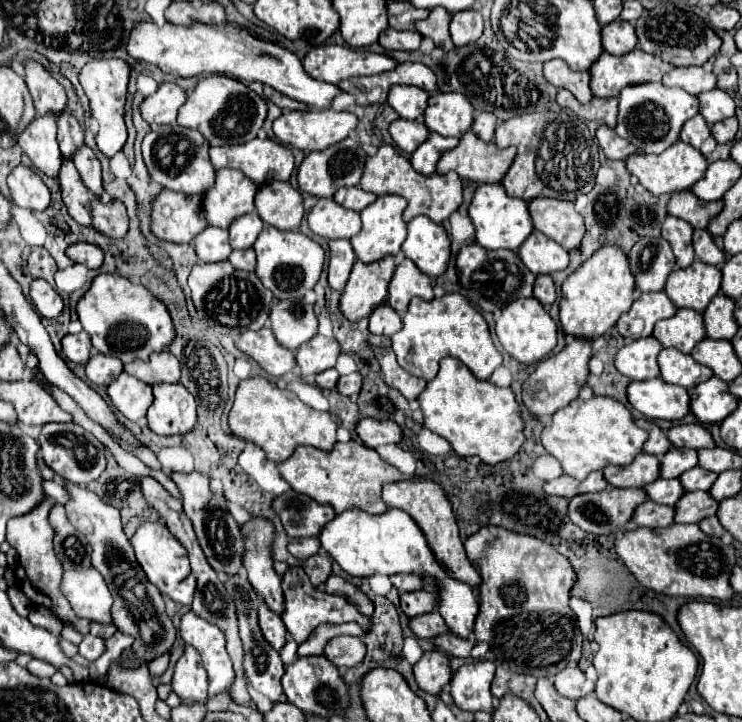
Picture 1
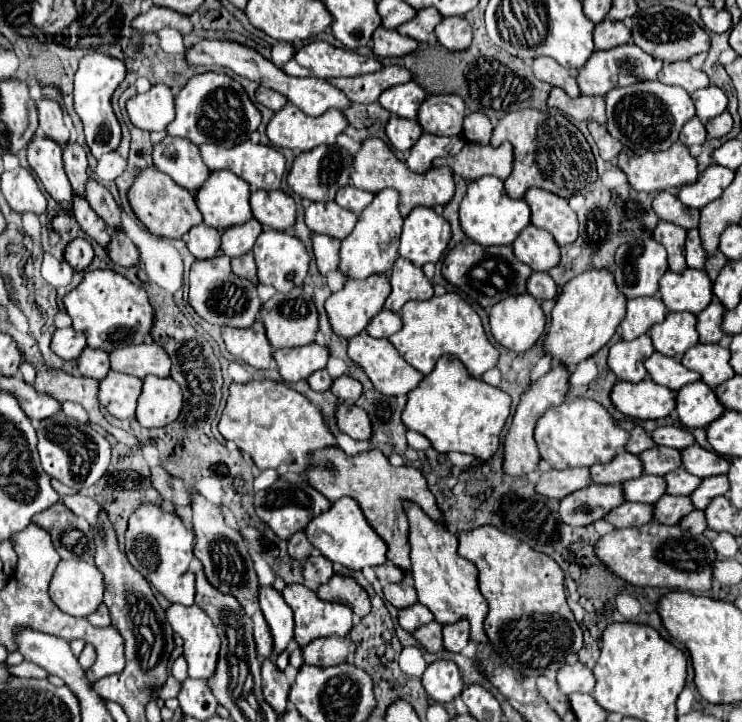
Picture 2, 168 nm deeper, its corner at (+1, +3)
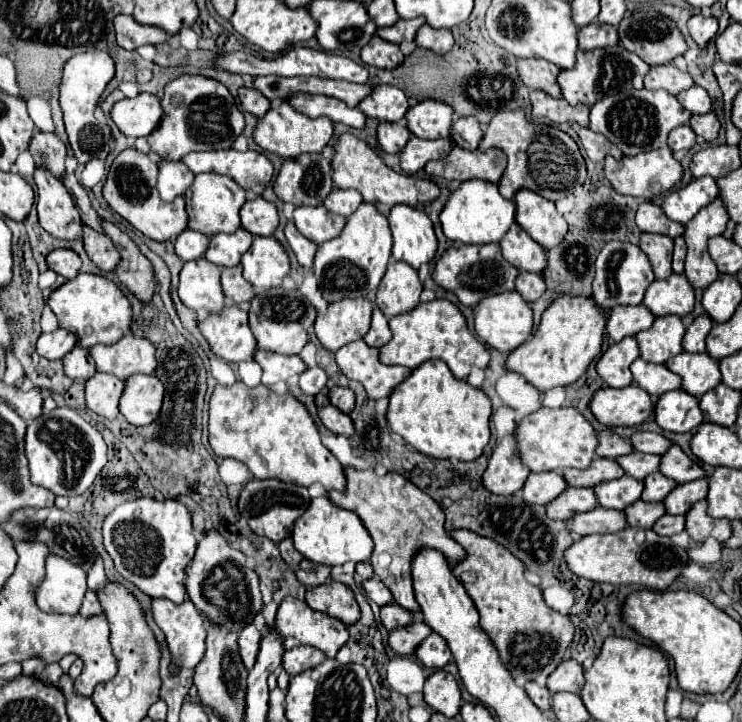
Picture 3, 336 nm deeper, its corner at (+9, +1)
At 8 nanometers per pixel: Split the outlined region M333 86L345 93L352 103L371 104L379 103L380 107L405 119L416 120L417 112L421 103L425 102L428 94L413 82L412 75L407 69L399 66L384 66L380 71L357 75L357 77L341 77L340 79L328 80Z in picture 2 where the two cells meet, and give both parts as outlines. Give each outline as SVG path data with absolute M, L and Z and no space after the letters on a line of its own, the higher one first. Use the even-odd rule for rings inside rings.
M384 66L380 71L357 75L357 77L341 77L328 80L333 86L345 93L352 103L376 103L377 98L389 87L407 83L412 75L407 69L399 66Z
M413 80L407 83L389 87L377 98L380 107L405 119L416 120L417 112L421 103L425 102L428 94Z

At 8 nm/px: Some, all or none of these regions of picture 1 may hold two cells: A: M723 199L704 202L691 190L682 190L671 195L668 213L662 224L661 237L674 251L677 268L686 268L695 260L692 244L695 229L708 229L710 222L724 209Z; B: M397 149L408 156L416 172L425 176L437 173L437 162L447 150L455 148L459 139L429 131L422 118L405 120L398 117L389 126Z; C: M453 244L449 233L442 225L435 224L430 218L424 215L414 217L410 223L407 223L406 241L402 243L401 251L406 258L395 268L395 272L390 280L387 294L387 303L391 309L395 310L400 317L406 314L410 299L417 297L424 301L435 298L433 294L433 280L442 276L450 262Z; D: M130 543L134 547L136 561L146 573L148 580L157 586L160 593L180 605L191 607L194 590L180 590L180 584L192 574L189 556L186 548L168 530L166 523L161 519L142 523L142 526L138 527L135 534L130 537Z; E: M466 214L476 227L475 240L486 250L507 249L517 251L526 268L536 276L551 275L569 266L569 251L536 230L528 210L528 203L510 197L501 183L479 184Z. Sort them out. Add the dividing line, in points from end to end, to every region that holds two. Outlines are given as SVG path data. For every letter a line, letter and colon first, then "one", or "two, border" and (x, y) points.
A: two, border (669, 215), (679, 217), (695, 228)
B: two, border (431, 132), (420, 145), (408, 156)
C: two, border (406, 257), (420, 269), (433, 279)
D: one
E: two, border (534, 228), (524, 240), (516, 250)

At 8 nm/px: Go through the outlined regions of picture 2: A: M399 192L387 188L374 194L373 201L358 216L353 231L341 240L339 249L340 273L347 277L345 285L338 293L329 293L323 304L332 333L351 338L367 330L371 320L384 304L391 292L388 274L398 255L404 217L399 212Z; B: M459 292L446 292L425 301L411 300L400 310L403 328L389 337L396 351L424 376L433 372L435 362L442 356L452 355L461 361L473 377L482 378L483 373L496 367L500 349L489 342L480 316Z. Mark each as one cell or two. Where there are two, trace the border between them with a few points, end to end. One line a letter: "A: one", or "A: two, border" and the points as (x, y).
A: two, border (387, 274), (373, 274), (361, 279), (347, 278)
B: one

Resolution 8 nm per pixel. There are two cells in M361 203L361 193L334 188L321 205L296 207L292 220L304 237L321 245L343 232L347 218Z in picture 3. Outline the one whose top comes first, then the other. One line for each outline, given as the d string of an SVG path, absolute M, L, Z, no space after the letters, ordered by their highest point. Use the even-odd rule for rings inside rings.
M334 188L334 191L329 193L322 204L328 211L348 218L359 208L361 203L363 203L361 193L349 189Z
M323 204L296 207L292 220L300 233L317 245L339 236L347 222L346 217L328 211Z

